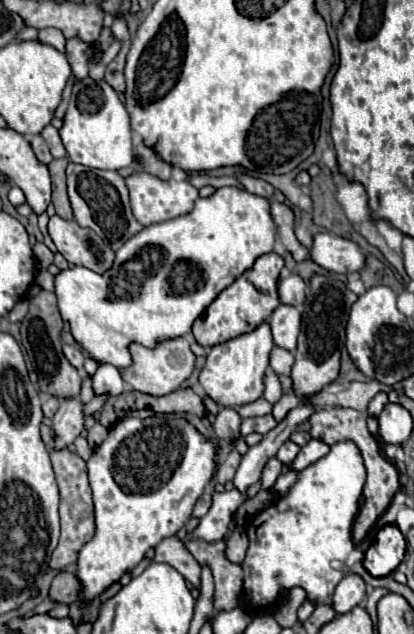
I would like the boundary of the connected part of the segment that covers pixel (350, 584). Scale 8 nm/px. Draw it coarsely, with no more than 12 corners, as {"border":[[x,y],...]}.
{"border":[[348,573],[332,595],[336,613],[348,613],[366,597],[360,575]]}

